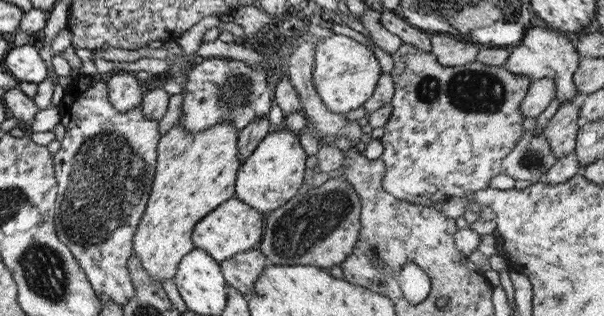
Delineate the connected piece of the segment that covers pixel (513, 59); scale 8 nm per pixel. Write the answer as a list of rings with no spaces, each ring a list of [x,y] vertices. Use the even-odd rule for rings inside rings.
[[[529,26],[524,31],[522,40],[509,48],[509,54],[501,66],[514,75],[526,75],[530,80],[544,77],[552,79],[556,85],[555,99],[562,104],[564,101],[570,103],[574,97],[581,98],[572,81],[572,73],[574,73],[578,61],[579,57],[575,48],[562,32],[546,27]]]

